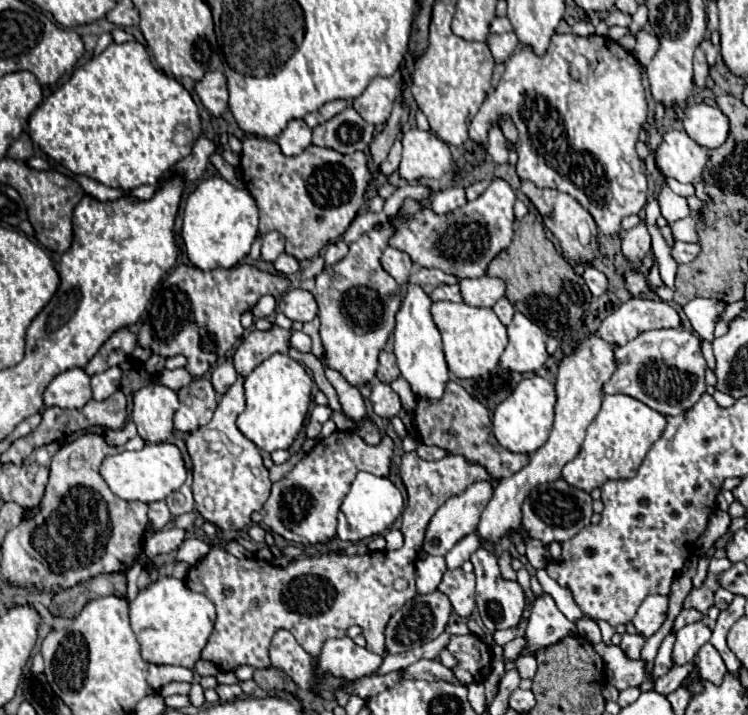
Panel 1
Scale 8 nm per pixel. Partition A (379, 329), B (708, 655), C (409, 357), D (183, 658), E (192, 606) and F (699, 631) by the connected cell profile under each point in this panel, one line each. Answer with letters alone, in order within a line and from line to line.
A
B
C
D E
F

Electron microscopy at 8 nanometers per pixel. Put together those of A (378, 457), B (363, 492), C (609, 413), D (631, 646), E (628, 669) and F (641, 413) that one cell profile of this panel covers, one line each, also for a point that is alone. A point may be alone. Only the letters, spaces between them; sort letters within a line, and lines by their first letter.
A
B
C F
D
E

